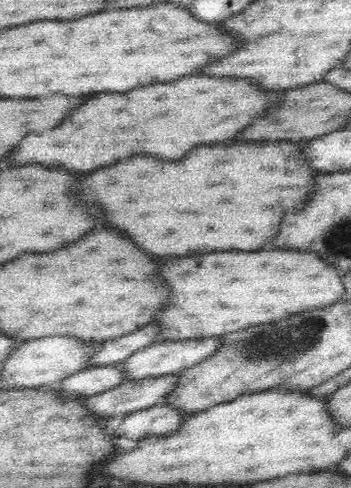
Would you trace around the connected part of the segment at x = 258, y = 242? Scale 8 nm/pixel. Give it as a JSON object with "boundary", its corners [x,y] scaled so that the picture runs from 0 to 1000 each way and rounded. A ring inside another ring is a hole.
{"boundary":[[[858,291],[835,293],[704,293],[704,297],[567,297],[556,309],[544,309],[527,326],[516,330],[493,330],[493,334],[476,334],[476,338],[459,338],[447,326],[436,322],[379,322],[379,326],[356,326],[356,330],[339,330],[333,338],[322,342],[305,342],[305,346],[288,346],[288,350],[271,350],[248,363],[236,363],[236,371],[225,375],[225,395],[254,408],[259,416],[282,416],[293,428],[299,428],[299,465],[311,469],[345,469],[356,473],[362,482],[373,482],[385,490],[385,498],[413,510],[425,523],[447,527],[447,523],[556,523],[556,518],[601,518],[601,514],[664,514],[664,510],[681,510],[681,514],[726,514],[726,510],[744,510],[749,502],[772,498],[772,490],[783,482],[795,482],[795,469],[801,469],[801,453],[818,436],[840,436],[840,432],[858,432],[875,412],[886,408],[886,383],[903,367],[903,350],[892,350],[869,330],[863,330],[863,299]]]}

